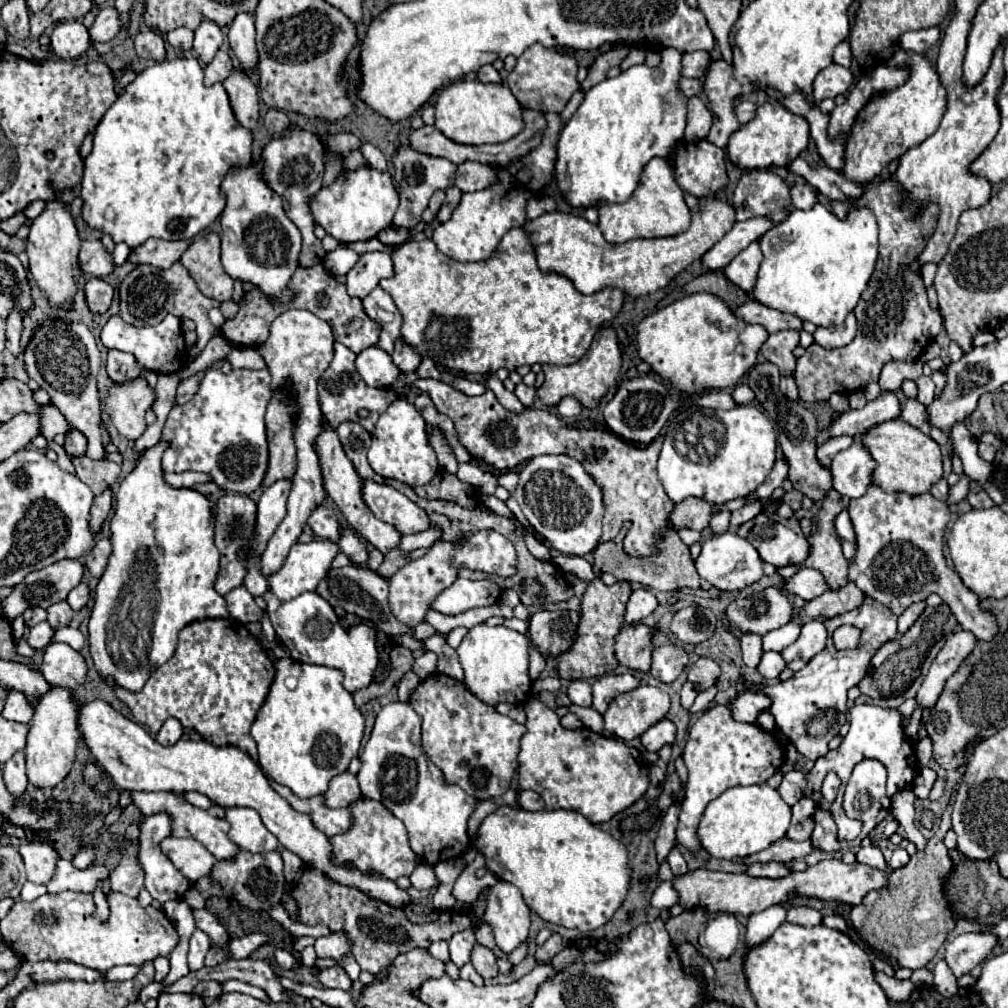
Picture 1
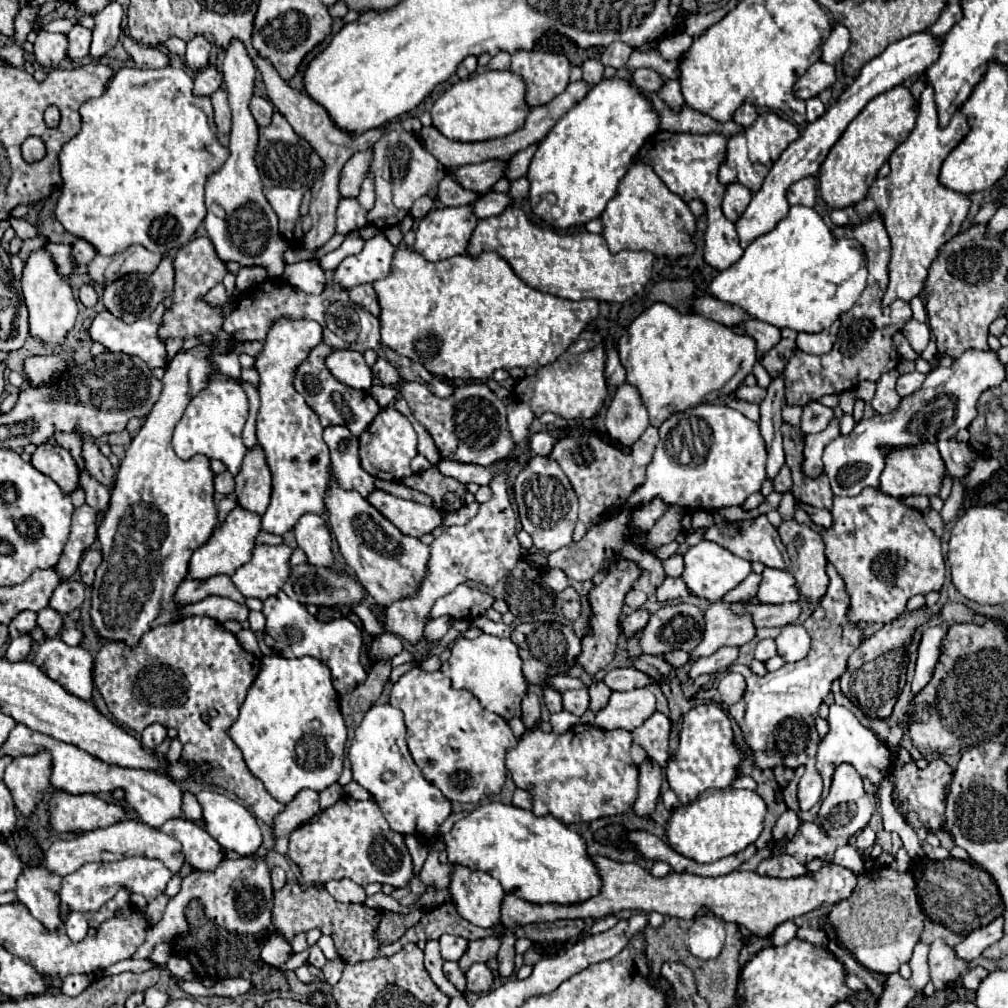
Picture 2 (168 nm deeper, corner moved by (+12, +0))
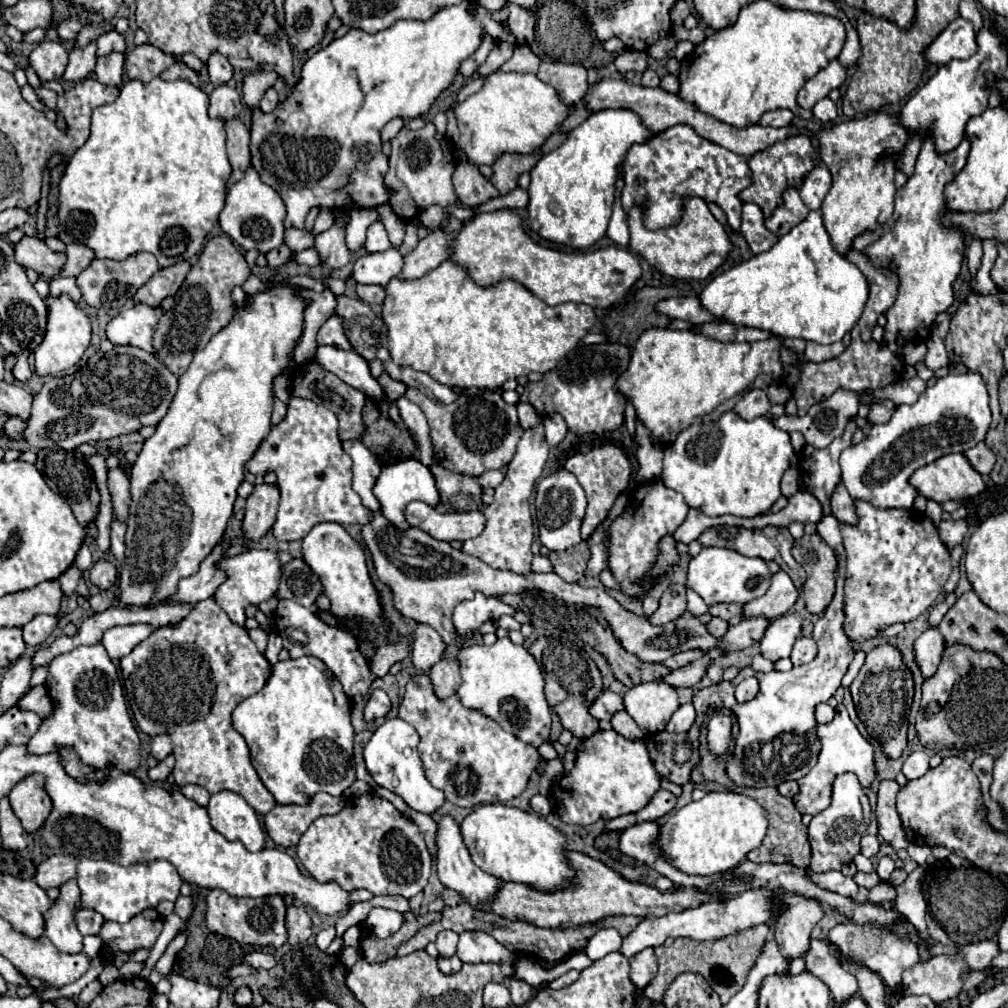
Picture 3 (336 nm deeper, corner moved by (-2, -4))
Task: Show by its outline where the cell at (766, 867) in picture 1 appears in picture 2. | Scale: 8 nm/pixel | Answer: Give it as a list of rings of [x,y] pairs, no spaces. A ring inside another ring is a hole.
[[[782,853],[782,855],[774,855],[770,859],[764,859],[758,865],[760,875],[768,875],[768,877],[802,877],[802,875],[810,875],[810,871],[798,863],[792,855]]]

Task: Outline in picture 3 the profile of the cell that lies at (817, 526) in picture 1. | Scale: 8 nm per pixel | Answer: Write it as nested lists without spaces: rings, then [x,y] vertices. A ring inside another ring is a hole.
[[[818,533],[804,535],[802,539],[794,541],[794,559],[806,569],[806,583],[804,583],[804,599],[806,609],[810,613],[824,613],[834,597],[834,579],[836,579],[836,555],[834,551],[820,539]]]

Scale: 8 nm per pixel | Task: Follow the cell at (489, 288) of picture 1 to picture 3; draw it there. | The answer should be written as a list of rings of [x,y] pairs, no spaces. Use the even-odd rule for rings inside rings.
[[[448,259],[420,279],[392,277],[386,285],[382,319],[388,325],[388,351],[394,363],[424,371],[448,387],[498,389],[508,379],[532,371],[552,371],[594,327],[596,311],[584,303],[562,303],[550,307],[514,279],[482,287],[474,283],[464,267]]]

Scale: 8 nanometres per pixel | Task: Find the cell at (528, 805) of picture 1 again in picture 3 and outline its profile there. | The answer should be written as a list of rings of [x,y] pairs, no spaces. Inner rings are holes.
[[[534,795],[532,801],[530,801],[530,805],[532,805],[532,809],[534,809],[538,815],[542,815],[542,817],[546,817],[546,815],[552,813],[552,805],[550,805],[548,797],[544,797],[544,795]]]

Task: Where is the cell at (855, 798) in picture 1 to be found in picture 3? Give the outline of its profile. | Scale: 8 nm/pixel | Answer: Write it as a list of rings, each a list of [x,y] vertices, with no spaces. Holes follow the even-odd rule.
[[[842,773],[834,779],[832,785],[832,803],[826,811],[812,817],[808,827],[808,843],[812,849],[810,869],[812,871],[830,871],[840,869],[844,863],[850,863],[856,853],[860,853],[860,839],[868,831],[872,817],[870,801],[864,793],[864,787],[852,773]]]

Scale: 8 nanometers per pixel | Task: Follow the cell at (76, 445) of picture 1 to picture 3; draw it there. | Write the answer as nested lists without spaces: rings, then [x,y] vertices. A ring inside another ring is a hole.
[[[46,447],[46,449],[40,449],[40,451],[38,451],[36,467],[38,467],[38,471],[44,475],[46,483],[48,483],[48,485],[50,485],[56,493],[64,495],[64,499],[70,503],[70,507],[72,507],[72,511],[74,511],[76,519],[80,519],[80,523],[84,523],[84,527],[86,527],[86,523],[88,523],[88,521],[92,521],[92,519],[96,517],[96,513],[98,513],[100,495],[98,495],[98,489],[96,489],[96,485],[94,485],[92,471],[90,471],[90,467],[88,467],[88,463],[86,463],[84,455],[82,455],[80,451],[64,451],[64,449],[48,449],[48,447]]]

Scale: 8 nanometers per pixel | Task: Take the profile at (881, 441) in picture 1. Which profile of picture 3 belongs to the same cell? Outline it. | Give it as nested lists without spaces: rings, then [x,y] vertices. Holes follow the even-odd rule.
[[[962,453],[944,455],[920,467],[910,477],[910,485],[936,503],[974,497],[986,489],[984,477],[972,469]]]

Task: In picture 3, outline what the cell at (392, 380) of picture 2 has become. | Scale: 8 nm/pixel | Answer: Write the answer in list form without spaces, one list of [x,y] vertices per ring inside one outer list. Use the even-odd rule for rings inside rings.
[[[382,373],[378,377],[378,383],[382,385],[382,389],[384,389],[384,393],[386,393],[388,399],[400,399],[406,393],[406,385],[402,381],[392,379],[388,373]]]

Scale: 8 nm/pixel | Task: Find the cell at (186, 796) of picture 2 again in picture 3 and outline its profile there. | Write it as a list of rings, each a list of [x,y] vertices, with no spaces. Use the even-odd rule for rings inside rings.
[[[184,785],[184,787],[180,787],[180,793],[188,799],[196,801],[200,807],[206,807],[210,801],[210,793],[200,785]]]

